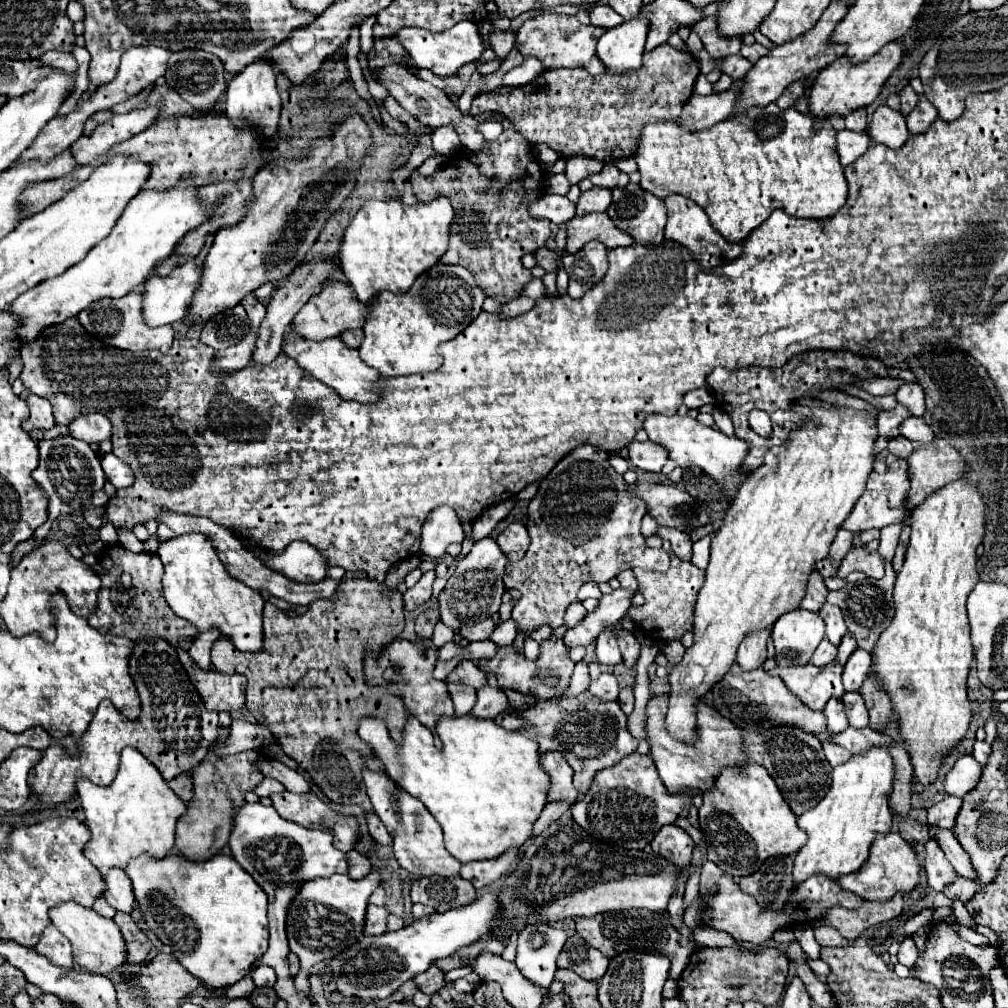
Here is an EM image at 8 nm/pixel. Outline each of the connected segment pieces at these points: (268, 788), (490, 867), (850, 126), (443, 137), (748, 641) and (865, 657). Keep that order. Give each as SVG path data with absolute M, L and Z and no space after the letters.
M270 777L262 779L262 783L254 789L254 793L256 793L258 797L270 797L272 793L278 793L278 791L284 791L284 787L282 787L276 779L270 779Z
M512 849L512 851L504 853L504 857L498 857L492 861L472 861L468 865L462 865L460 877L468 879L476 889L482 889L482 887L498 881L508 871L508 867L516 859L516 855L518 855L518 849Z
M866 109L852 111L852 115L848 115L848 119L846 119L846 129L848 129L848 131L866 131L866 129L868 129Z
M444 125L444 127L434 129L432 141L434 141L434 149L436 149L438 153L442 153L444 156L453 155L451 154L452 151L460 147L458 133L456 133L454 127L450 127L450 125Z
M770 627L758 631L758 635L748 635L738 649L738 665L742 671L754 671L766 661L766 641L770 635Z
M856 649L856 653L850 655L846 667L844 667L844 689L846 691L860 691L864 679L868 677L870 671L870 653L864 649Z

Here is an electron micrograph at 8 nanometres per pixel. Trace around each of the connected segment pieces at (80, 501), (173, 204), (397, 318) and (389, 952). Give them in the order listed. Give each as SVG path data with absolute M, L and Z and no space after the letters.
M70 435L56 439L42 439L38 443L38 451L40 451L40 463L32 471L32 477L50 497L48 505L50 519L58 519L60 515L70 515L82 509L84 505L90 505L94 491L100 491L104 487L106 477L100 467L100 459L92 451L92 447L86 445L84 441L72 439Z
M180 179L180 183L168 191L138 193L120 215L112 233L96 247L92 247L78 265L28 289L6 309L20 319L14 331L16 339L20 341L20 345L32 343L44 327L58 325L70 317L76 317L92 301L100 301L104 297L120 299L128 295L130 291L140 287L148 279L148 275L152 275L152 269L168 255L172 255L176 243L188 231L204 223L204 219L208 219L208 215L200 207L192 179Z
M438 263L420 275L412 289L404 295L380 293L376 303L366 311L364 339L358 347L360 359L378 369L382 377L402 377L412 373L436 371L442 365L442 355L436 351L442 341L454 339L482 311L484 293L476 287L472 273L460 265Z
M486 893L482 899L468 907L452 909L446 913L434 913L412 921L398 931L386 931L376 937L364 937L362 943L354 943L336 955L330 963L330 975L336 979L336 991L344 997L358 997L362 1001L386 999L400 989L402 983L424 973L434 961L444 959L482 937L490 937L490 921L496 919L496 893Z

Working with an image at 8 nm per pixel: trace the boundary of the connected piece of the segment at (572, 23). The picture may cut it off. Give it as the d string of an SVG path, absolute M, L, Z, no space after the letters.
M544 11L540 17L524 21L520 31L516 33L516 49L522 53L522 57L538 57L542 61L542 67L548 69L576 69L582 67L590 75L604 73L604 65L594 55L596 41L604 33L600 27L582 25L576 17L570 15L558 15L552 11Z

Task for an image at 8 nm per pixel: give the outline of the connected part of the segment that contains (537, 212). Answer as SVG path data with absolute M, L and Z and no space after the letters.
M544 193L528 207L528 211L534 219L548 219L556 225L570 221L576 215L574 209L576 209L576 205L570 203L568 197L550 195L550 193Z

